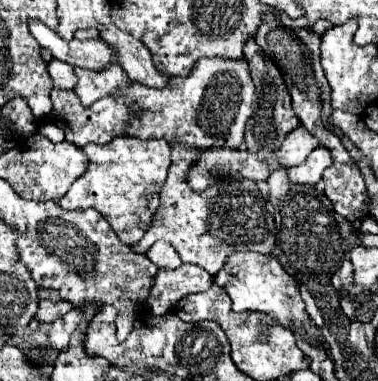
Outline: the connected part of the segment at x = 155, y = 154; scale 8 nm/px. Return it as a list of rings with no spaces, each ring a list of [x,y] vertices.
[[[116,137],[106,145],[88,143],[82,147],[82,151],[88,157],[88,169],[82,177],[74,181],[68,193],[58,199],[58,205],[62,209],[92,207],[106,217],[106,221],[124,245],[140,241],[160,205],[158,193],[172,163],[170,145],[160,139],[142,141],[136,137]]]

